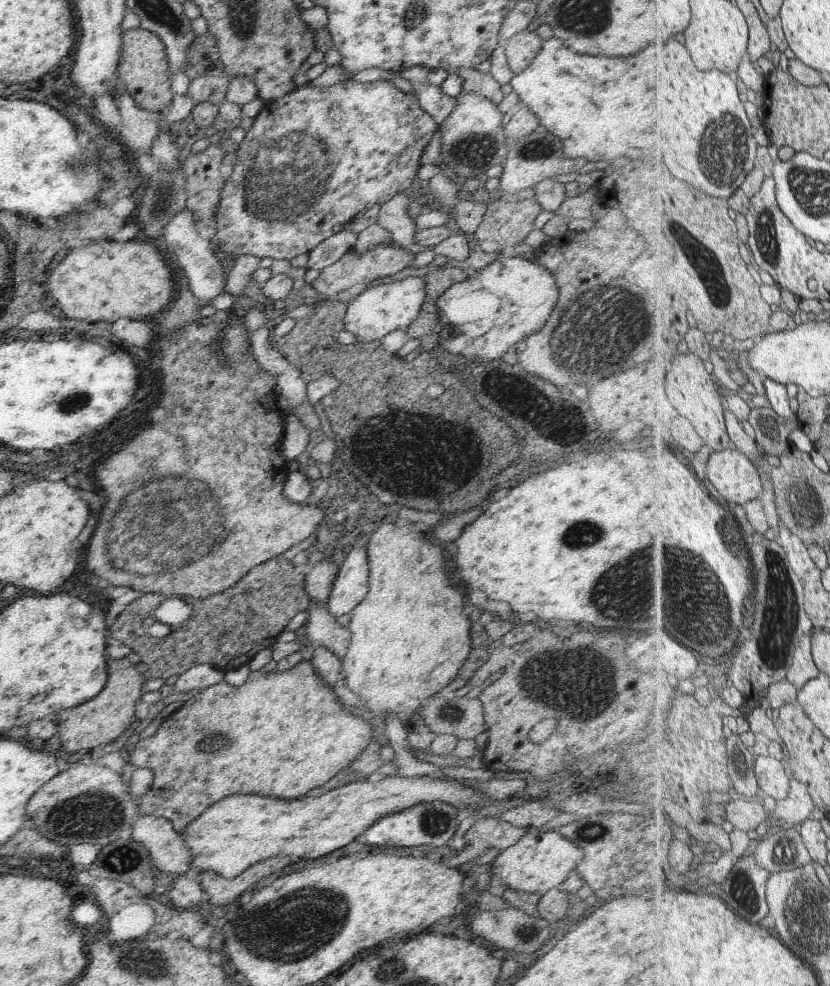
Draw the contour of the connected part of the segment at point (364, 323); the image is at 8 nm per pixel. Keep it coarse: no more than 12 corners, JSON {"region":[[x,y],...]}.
{"region":[[424,278],[363,290],[342,317],[357,340],[380,340],[417,317]]}

